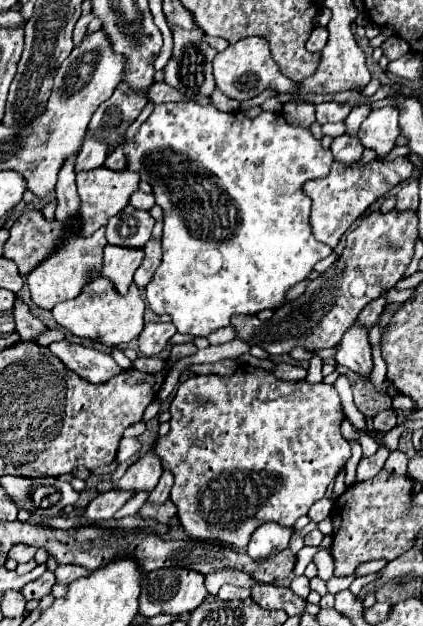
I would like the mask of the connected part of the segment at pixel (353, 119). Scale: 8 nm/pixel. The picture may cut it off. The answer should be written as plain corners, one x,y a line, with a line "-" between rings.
363,106
363,108
354,108
351,111
351,114
345,118
345,126
347,126
345,134
349,134
349,136
356,136
360,124
368,115
369,108
365,108
365,106

